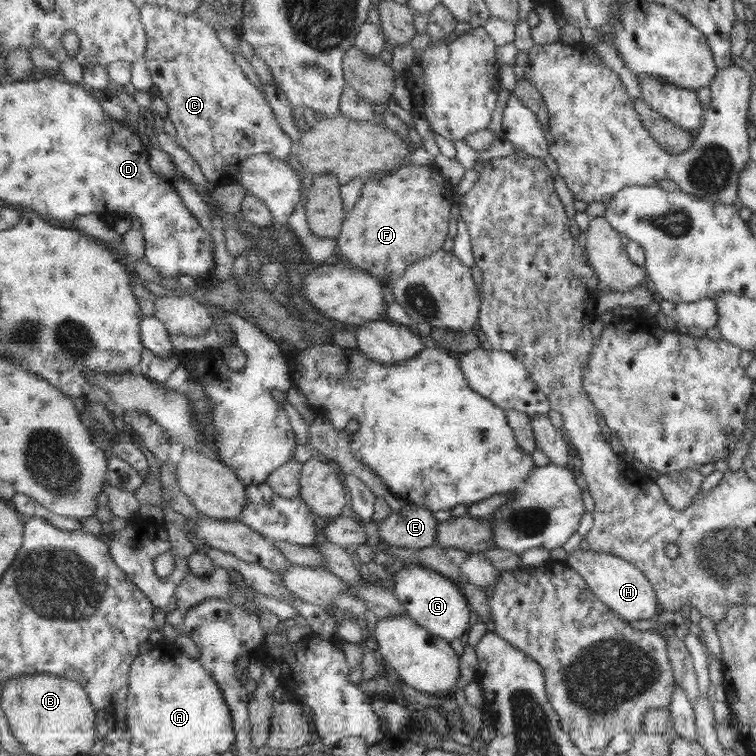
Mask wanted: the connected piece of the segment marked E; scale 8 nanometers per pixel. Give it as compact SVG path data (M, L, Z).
M407 502L397 513L379 523L379 535L389 545L406 549L429 548L436 544L438 520L434 511L415 503Z

